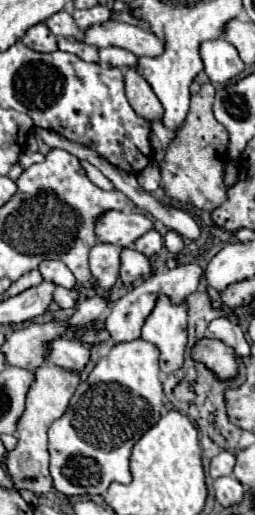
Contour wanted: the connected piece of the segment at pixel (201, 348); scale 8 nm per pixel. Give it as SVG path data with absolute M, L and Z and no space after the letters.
M201 338L197 340L197 344L191 348L191 358L199 364L205 364L209 368L209 372L221 380L221 382L229 382L237 376L237 368L239 368L239 356L235 352L235 348L227 346L223 340L219 338Z

